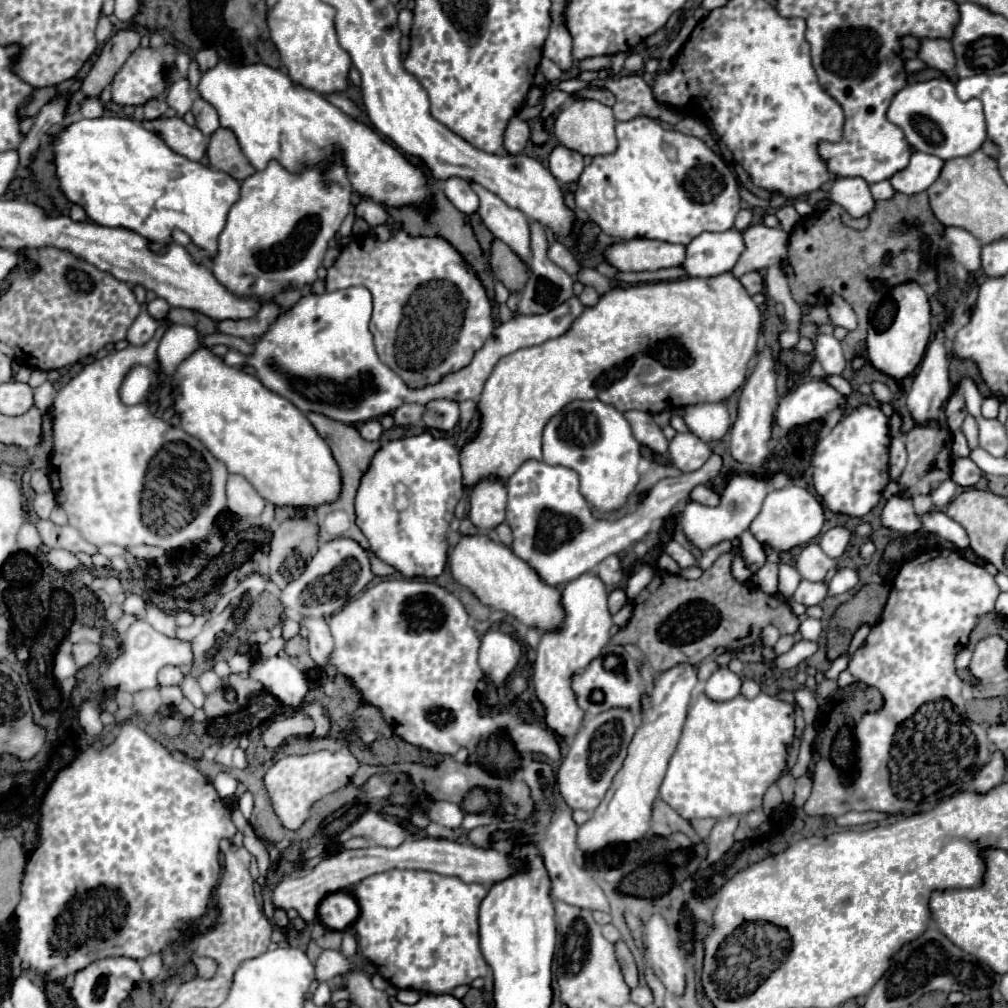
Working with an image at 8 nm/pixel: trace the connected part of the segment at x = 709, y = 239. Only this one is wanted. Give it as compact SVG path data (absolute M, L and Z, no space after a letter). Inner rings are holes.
M737 229L723 233L697 235L687 247L687 255L681 263L687 277L713 277L731 271L743 253L743 235Z

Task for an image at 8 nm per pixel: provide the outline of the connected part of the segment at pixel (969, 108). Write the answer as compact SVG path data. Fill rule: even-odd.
M945 78L907 83L891 99L891 107L887 107L887 121L903 129L909 145L915 151L923 151L941 159L965 157L977 151L987 137L979 99L961 101L955 93L955 85Z

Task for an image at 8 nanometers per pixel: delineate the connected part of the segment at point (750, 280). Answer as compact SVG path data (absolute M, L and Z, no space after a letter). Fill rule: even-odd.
M757 271L745 273L743 277L739 277L739 281L741 281L741 285L743 285L751 295L755 295L755 293L759 293L759 291L765 289L765 281L763 281L761 273L757 273Z

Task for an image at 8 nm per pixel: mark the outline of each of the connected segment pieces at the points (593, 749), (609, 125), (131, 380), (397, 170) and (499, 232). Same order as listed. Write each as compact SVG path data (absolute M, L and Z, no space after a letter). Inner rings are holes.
M613 707L611 711L583 719L583 729L575 733L569 753L563 757L561 769L557 771L559 793L571 809L583 809L589 813L595 811L627 755L627 745L635 729L637 715L633 711L623 711L623 707Z
M573 101L569 107L565 107L557 119L555 119L555 137L559 139L561 145L567 149L579 151L585 157L595 157L595 155L607 155L617 149L617 139L615 139L615 117L613 109L599 103L599 101Z
M159 363L155 367L147 365L135 365L131 371L125 375L119 397L125 405L155 405L161 397L161 391L165 387L165 373Z
M219 59L215 67L201 73L197 93L217 109L221 125L235 133L241 151L255 169L265 169L271 159L277 159L285 169L299 171L323 165L333 151L341 149L349 181L361 195L369 195L373 201L389 207L417 205L425 209L431 203L431 191L425 185L421 169L399 149L279 69L263 63L235 65Z
M471 185L479 197L479 215L487 229L501 241L505 241L523 263L531 255L531 221L523 211L509 207L495 193L483 189L481 185Z

